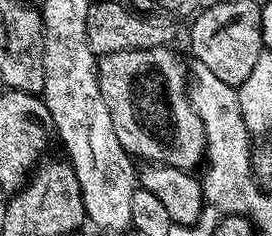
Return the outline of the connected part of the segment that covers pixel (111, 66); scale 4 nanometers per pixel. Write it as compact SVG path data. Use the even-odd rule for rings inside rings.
M170 47L116 51L107 57L98 57L98 82L100 95L104 95L104 107L108 107L108 115L112 115L112 131L116 131L120 147L124 147L124 151L131 157L142 163L180 167L191 171L197 170L203 164L206 136L200 115L196 115L190 102L188 65Z

